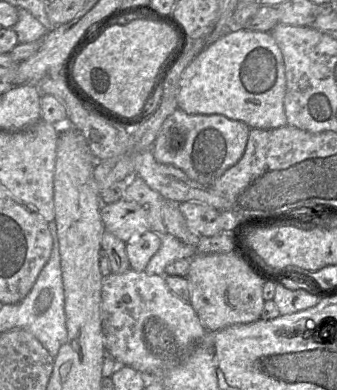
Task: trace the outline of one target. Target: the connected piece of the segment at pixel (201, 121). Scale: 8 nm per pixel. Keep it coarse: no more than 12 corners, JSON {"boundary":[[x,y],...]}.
{"boundary":[[177,108],[155,160],[211,186],[243,156],[251,128]]}

